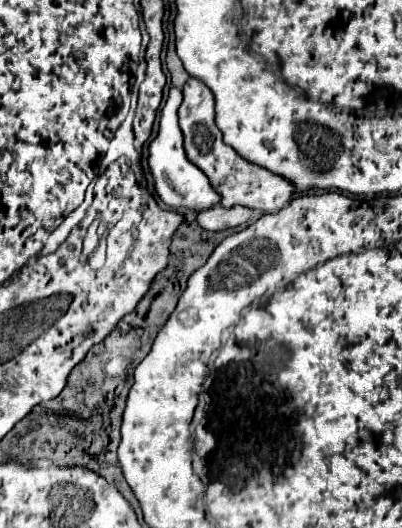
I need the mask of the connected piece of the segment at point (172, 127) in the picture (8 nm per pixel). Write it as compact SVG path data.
M172 87L168 93L168 101L162 109L162 117L160 117L160 131L158 137L148 145L148 169L152 173L154 179L154 189L158 193L158 197L172 209L192 209L196 213L206 211L214 205L218 205L220 197L218 193L212 189L210 181L206 179L206 175L186 159L184 153L184 145L182 145L182 131L178 127L178 107L182 103L182 91Z

